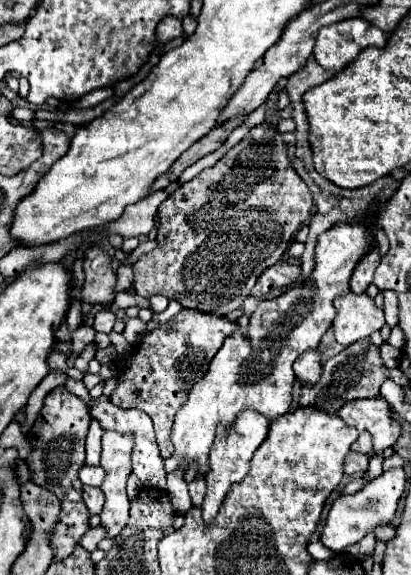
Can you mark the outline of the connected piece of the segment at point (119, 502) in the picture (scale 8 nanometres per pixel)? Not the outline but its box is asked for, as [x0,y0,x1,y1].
[100,431,134,539]

